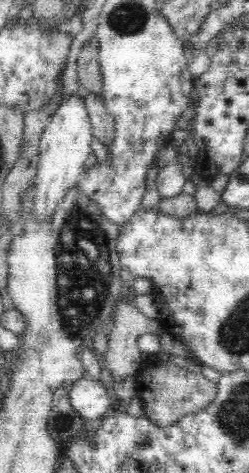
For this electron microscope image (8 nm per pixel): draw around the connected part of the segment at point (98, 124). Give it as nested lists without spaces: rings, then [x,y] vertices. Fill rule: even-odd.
[[[89,93],[87,97],[83,98],[85,106],[87,106],[87,112],[89,112],[89,119],[91,120],[92,132],[103,145],[111,147],[113,139],[115,139],[115,122],[111,112],[105,105],[104,98]]]

